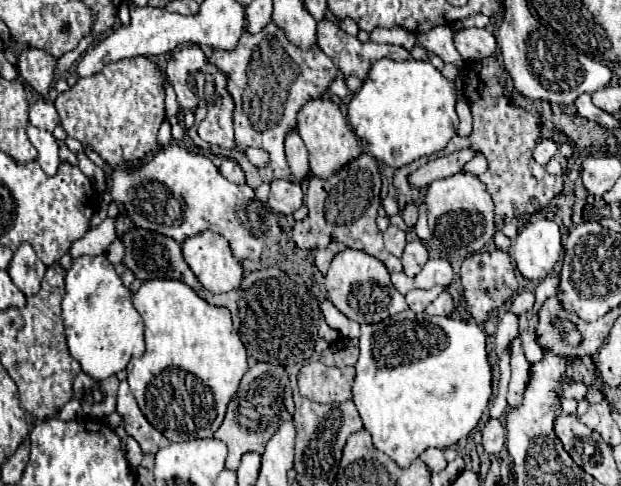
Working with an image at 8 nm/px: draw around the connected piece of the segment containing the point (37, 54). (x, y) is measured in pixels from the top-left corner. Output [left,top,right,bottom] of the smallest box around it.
[17,48,57,96]

